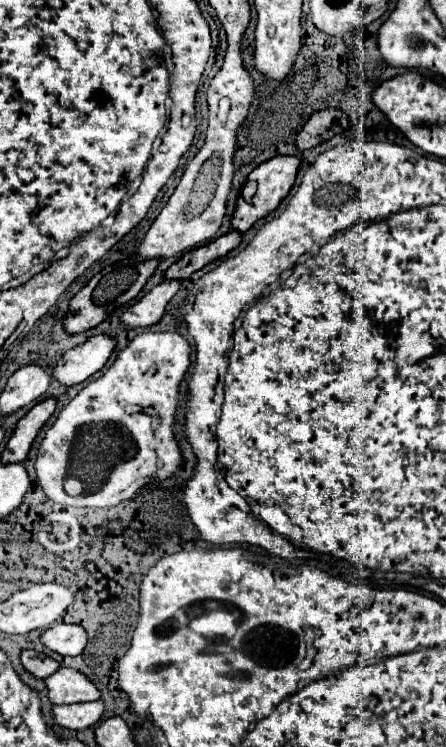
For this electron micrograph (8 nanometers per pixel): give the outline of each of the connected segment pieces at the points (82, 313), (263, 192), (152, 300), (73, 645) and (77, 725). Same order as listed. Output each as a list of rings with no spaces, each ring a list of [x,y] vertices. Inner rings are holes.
[[[100,276],[92,278],[70,302],[70,310],[68,310],[68,316],[64,320],[64,326],[70,334],[76,334],[76,332],[82,332],[82,330],[88,330],[96,324],[100,324],[102,320],[108,318],[110,310],[108,306],[102,306],[102,304],[96,304],[92,300],[92,292],[94,288],[98,286],[100,282]]]
[[[274,156],[270,158],[268,162],[262,162],[260,166],[256,166],[250,174],[248,174],[248,180],[256,180],[258,182],[258,190],[256,194],[252,196],[252,200],[244,200],[244,198],[238,198],[238,204],[236,204],[236,212],[234,212],[234,218],[232,218],[232,226],[240,232],[246,232],[248,228],[252,228],[258,220],[266,218],[268,214],[272,214],[278,204],[286,198],[286,194],[290,192],[290,188],[294,186],[294,180],[296,180],[296,174],[298,174],[298,168],[302,164],[302,158],[298,156]]]
[[[164,280],[162,284],[154,286],[142,300],[122,314],[122,322],[130,328],[146,328],[156,324],[162,318],[170,298],[180,290],[180,284],[180,280]]]
[[[58,622],[42,634],[42,642],[62,656],[78,656],[88,644],[88,634],[80,624]]]
[[[82,702],[82,704],[64,704],[54,706],[54,720],[56,724],[70,728],[70,730],[84,730],[96,724],[104,714],[104,702]]]

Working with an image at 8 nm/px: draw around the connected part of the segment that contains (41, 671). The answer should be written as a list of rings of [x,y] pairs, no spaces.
[[[24,650],[22,656],[20,656],[24,668],[28,672],[32,672],[36,678],[48,678],[52,676],[54,670],[60,668],[60,662],[50,658],[48,654],[44,652],[36,652],[36,650]]]

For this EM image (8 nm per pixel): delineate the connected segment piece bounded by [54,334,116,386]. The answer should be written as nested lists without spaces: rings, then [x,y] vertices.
[[[110,334],[90,336],[84,344],[68,350],[54,366],[54,378],[66,386],[80,384],[96,374],[110,358],[116,338]]]

